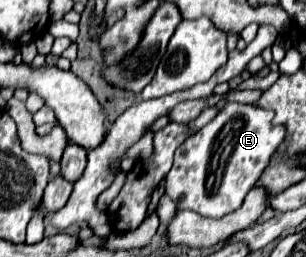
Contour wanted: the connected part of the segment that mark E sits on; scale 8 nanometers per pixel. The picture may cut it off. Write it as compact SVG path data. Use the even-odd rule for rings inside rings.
M235 102L227 104L215 116L215 120L211 120L207 126L197 130L195 136L185 140L177 148L173 168L165 178L165 194L177 204L177 208L193 210L207 218L221 218L237 210L237 206L241 204L241 198L245 198L245 194L255 186L263 168L267 168L273 152L277 150L277 146L285 136L285 130L281 126L273 126L271 120L273 120L273 112L269 110L253 108L251 104L235 104Z

